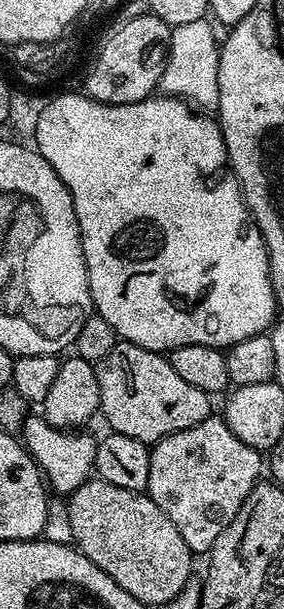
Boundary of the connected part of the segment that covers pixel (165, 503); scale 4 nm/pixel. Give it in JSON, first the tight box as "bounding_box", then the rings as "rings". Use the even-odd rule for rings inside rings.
{"bounding_box":[146,416,265,554],"rings":[[[222,416],[206,417],[197,427],[177,431],[154,442],[149,459],[149,483],[146,494],[181,531],[181,539],[192,554],[206,554],[217,535],[229,527],[233,515],[241,511],[241,503],[253,491],[265,469],[260,450],[249,447],[229,431]]]}

